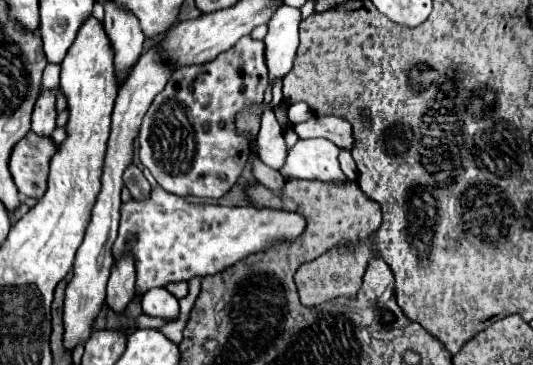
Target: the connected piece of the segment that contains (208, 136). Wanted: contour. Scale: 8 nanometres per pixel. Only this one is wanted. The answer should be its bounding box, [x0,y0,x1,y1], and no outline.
[138,36,266,196]

